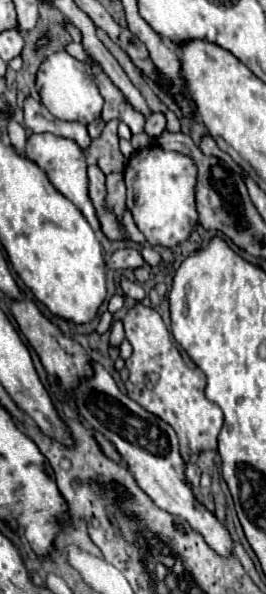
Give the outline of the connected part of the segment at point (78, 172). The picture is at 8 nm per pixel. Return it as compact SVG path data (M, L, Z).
M49 132L31 134L31 136L27 138L25 156L27 156L29 160L33 160L35 164L39 164L39 166L47 172L49 180L53 182L53 186L75 204L94 231L100 229L95 208L89 198L89 180L87 180L85 154L83 154L83 150L77 146L75 140L63 138L63 136L55 136L55 134L49 134Z

